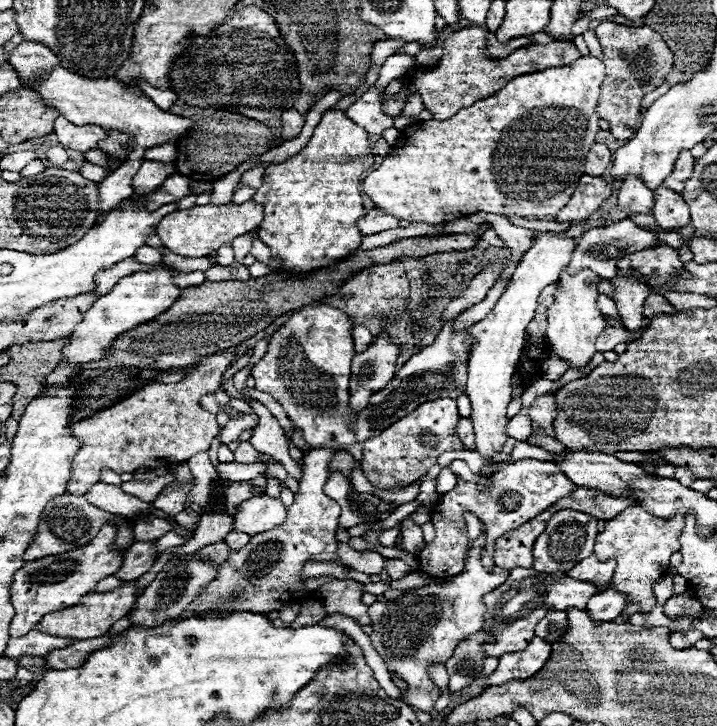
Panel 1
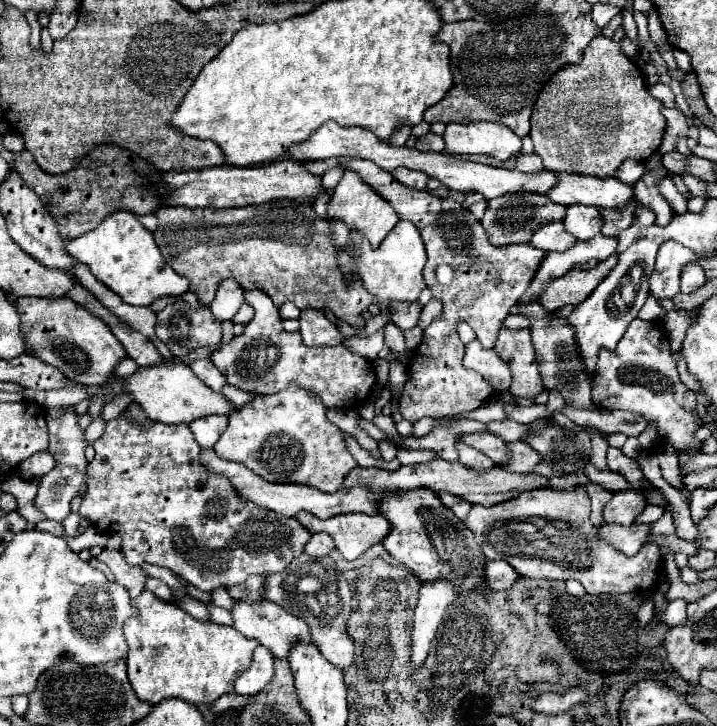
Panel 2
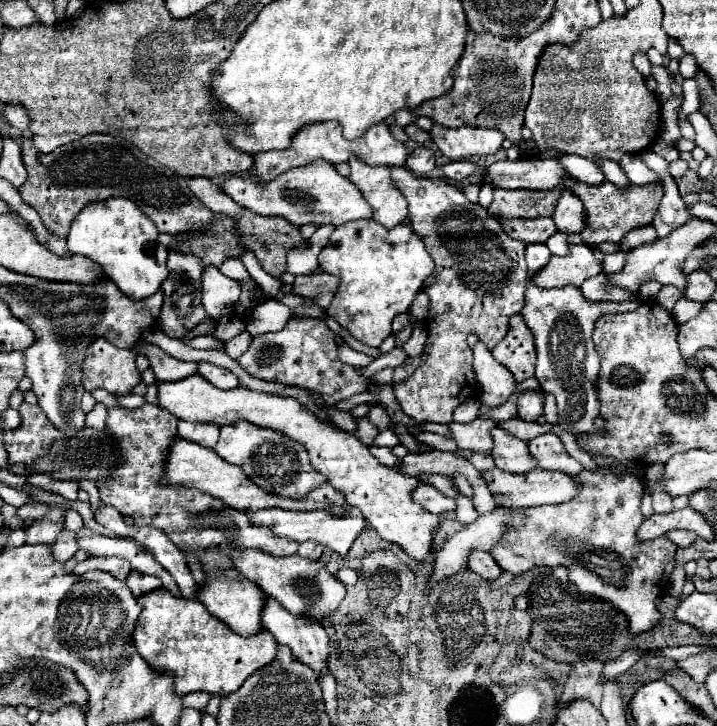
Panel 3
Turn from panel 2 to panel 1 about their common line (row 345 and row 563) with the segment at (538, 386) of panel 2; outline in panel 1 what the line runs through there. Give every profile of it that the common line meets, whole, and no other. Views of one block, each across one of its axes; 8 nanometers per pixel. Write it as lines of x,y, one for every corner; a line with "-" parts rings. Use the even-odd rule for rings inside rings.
536,516
534,520
522,524
514,532
508,532
496,542
494,562
500,568
512,570
512,568
532,568
532,546
538,534
542,534
546,528
544,516

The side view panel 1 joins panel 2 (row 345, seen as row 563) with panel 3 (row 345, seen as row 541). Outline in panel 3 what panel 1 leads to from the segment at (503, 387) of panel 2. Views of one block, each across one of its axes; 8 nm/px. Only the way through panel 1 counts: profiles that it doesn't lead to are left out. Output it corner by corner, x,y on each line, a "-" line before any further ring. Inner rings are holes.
482,343
474,348
474,374
478,382
478,396
482,404
500,406
508,400
512,390
516,388
514,376
494,359
492,353

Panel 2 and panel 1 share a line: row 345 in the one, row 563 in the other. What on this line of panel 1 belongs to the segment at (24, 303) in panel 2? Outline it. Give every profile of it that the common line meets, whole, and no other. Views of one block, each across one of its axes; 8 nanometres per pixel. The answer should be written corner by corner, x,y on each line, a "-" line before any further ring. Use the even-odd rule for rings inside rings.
106,524
100,528
96,540
92,540
90,544
78,550
26,562
14,574
14,580
10,586
10,602
16,610
10,624
10,636
12,638
26,636
26,632
30,632
46,612
56,612
56,610
78,604
82,596
94,592
100,580
104,580
106,576
112,576
120,568
122,556
124,556
122,550
112,550
114,536
116,536
116,528
112,524

